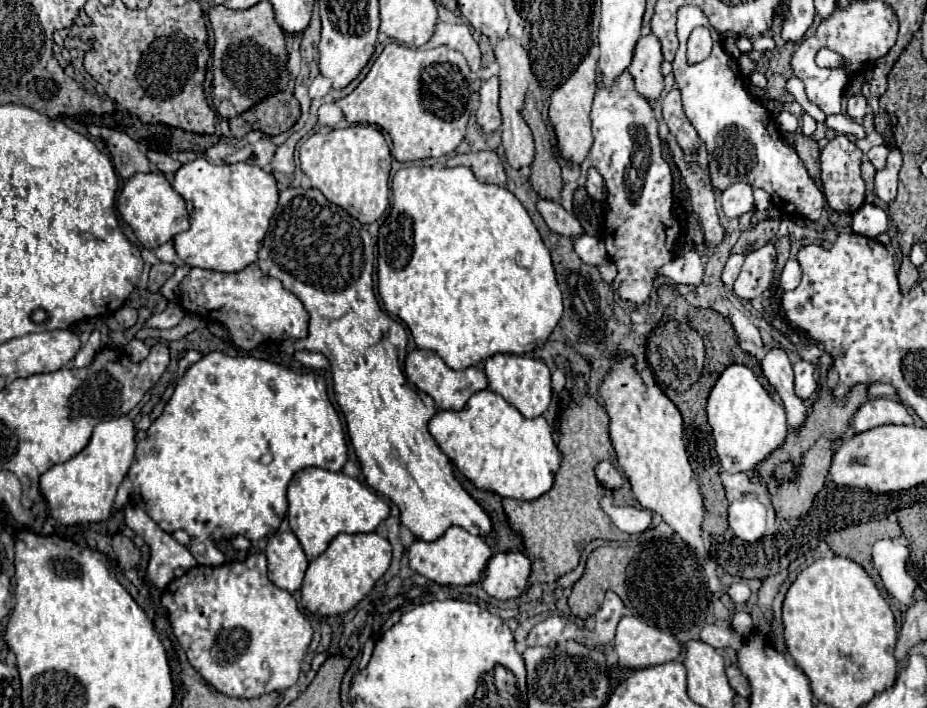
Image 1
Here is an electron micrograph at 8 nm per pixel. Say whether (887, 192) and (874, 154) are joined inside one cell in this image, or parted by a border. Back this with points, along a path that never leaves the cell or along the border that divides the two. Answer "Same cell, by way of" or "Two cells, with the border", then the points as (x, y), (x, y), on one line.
Two cells, with the border (876, 170), (884, 168), (891, 147)

